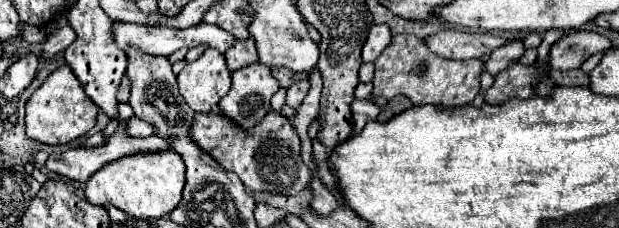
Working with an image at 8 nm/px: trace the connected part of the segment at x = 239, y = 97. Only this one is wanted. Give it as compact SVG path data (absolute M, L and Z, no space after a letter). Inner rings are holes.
M256 62L232 74L232 88L220 100L218 108L242 128L252 128L270 112L270 98L278 92L280 84L272 76L268 64Z

